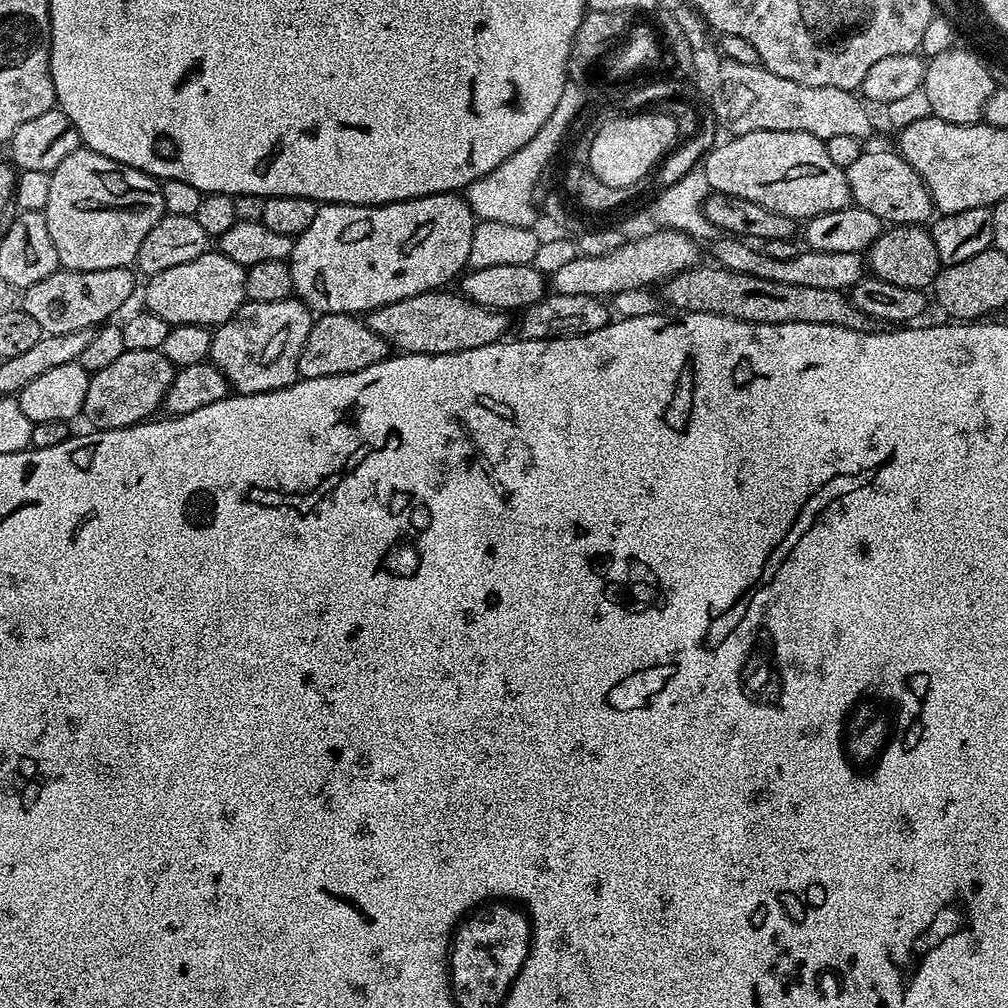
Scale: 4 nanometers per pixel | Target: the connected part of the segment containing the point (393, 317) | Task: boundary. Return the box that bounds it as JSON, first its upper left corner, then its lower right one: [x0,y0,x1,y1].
[366,291,509,354]

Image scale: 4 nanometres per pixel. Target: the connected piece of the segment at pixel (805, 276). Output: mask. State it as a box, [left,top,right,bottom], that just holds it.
[712,236,864,291]

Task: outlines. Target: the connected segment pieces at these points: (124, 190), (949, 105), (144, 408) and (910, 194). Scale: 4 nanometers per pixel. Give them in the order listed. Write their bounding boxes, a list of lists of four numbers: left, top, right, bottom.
[[43,146,166,272],[923,47,998,124],[83,350,177,430],[846,150,934,226]]

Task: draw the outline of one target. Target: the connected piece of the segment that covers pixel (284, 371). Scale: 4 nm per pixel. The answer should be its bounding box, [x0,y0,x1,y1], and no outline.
[211,298,313,396]

